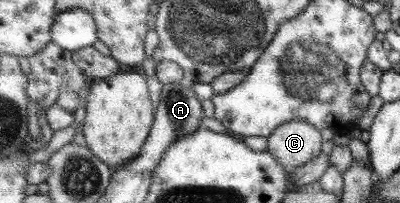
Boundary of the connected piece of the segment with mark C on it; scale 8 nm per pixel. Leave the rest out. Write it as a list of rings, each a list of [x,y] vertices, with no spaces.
[[[301,120],[280,125],[267,140],[267,149],[279,163],[292,170],[311,162],[321,149],[319,130],[312,123]]]

